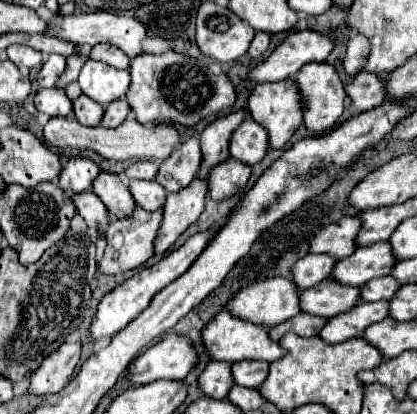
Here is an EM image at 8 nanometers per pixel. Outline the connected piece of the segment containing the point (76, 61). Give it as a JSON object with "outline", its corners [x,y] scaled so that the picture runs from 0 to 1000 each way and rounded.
{"outline":[[[170,133],[170,138],[161,138],[161,162],[156,162],[151,181],[141,186],[137,210],[151,215],[161,200],[185,196],[185,181],[189,181],[189,171],[194,171],[194,162],[199,162],[199,152],[204,152],[209,143],[213,143],[209,133]]]}

